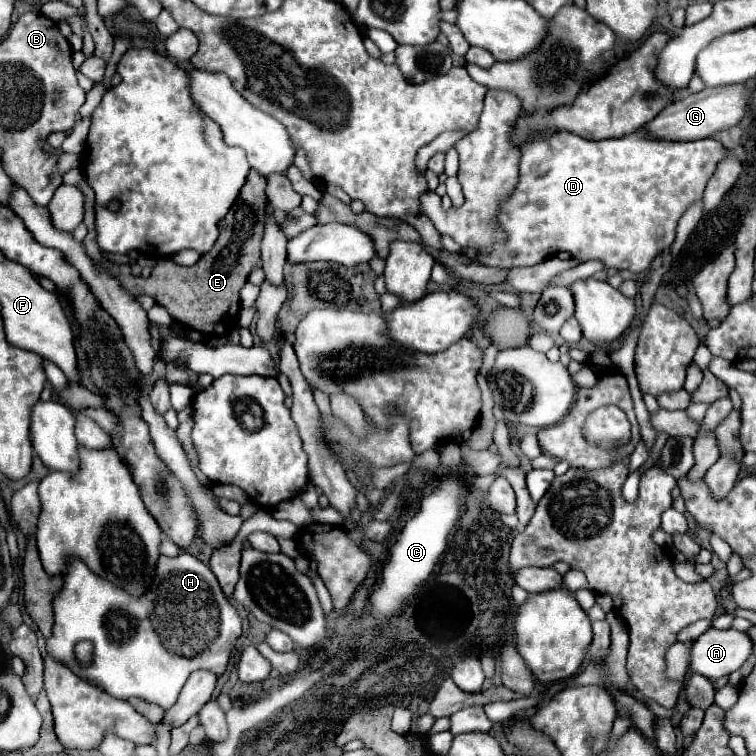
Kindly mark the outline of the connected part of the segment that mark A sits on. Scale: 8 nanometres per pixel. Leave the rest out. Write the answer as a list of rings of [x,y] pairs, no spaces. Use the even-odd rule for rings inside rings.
[[[709,628],[689,650],[689,670],[709,680],[719,680],[739,670],[751,654],[751,640],[745,632]]]

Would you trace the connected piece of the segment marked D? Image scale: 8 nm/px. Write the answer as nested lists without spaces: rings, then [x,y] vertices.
[[[642,128],[627,134],[623,138],[615,138],[615,140],[599,140],[599,142],[591,142],[585,138],[579,138],[571,132],[555,132],[551,136],[535,136],[531,140],[527,140],[521,148],[521,176],[519,176],[519,184],[515,188],[515,192],[507,198],[507,202],[503,204],[503,212],[499,214],[499,222],[503,226],[503,230],[509,234],[509,242],[507,244],[499,244],[491,254],[481,254],[481,260],[487,266],[499,266],[499,268],[513,268],[513,266],[533,266],[539,264],[543,260],[547,260],[549,256],[555,256],[561,250],[571,252],[573,256],[579,256],[581,260],[601,260],[605,262],[609,268],[615,270],[629,270],[633,274],[645,272],[651,268],[651,262],[655,260],[655,256],[659,256],[665,248],[669,248],[675,240],[675,228],[679,218],[683,216],[683,212],[695,202],[703,198],[703,190],[707,180],[713,176],[717,164],[729,154],[729,150],[715,138],[705,138],[705,140],[693,140],[693,142],[669,142],[669,140],[659,140],[659,138],[651,138]]]

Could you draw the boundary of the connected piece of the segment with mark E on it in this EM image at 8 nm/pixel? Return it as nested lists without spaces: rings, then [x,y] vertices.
[[[249,170],[247,180],[245,180],[235,204],[229,208],[227,216],[221,220],[221,234],[219,234],[215,246],[207,254],[203,254],[197,264],[179,266],[173,260],[159,260],[149,278],[133,276],[129,272],[127,264],[111,264],[111,262],[99,260],[99,246],[95,240],[97,232],[95,232],[95,218],[93,218],[95,194],[87,186],[87,182],[77,182],[75,186],[85,196],[83,222],[89,230],[89,234],[83,238],[83,248],[85,248],[87,256],[95,264],[99,264],[103,270],[113,274],[127,292],[131,292],[135,296],[147,294],[147,296],[155,298],[157,304],[167,308],[167,312],[171,314],[171,318],[175,322],[179,322],[187,328],[193,328],[197,332],[203,332],[203,334],[221,336],[237,324],[237,314],[241,310],[239,292],[241,292],[243,284],[247,282],[247,274],[251,272],[251,268],[261,266],[259,246],[263,240],[263,224],[265,224],[265,178],[263,176],[259,176],[255,170]]]

